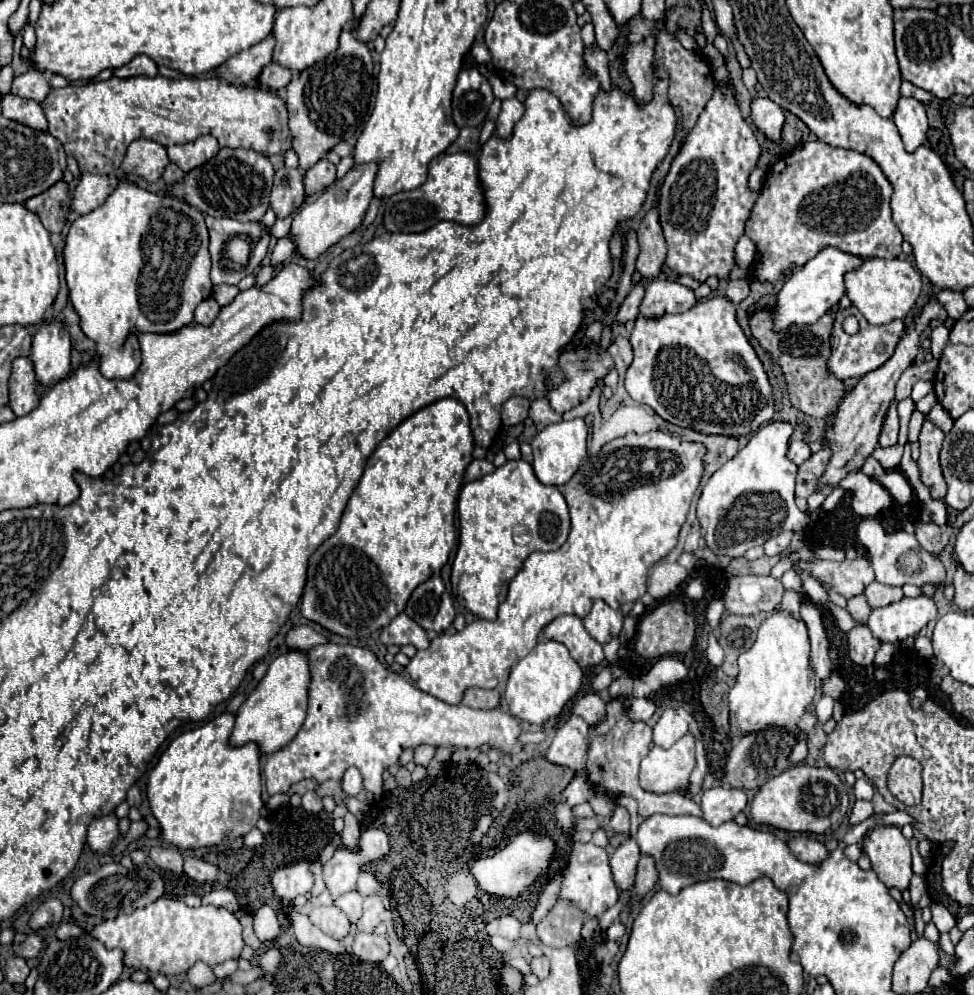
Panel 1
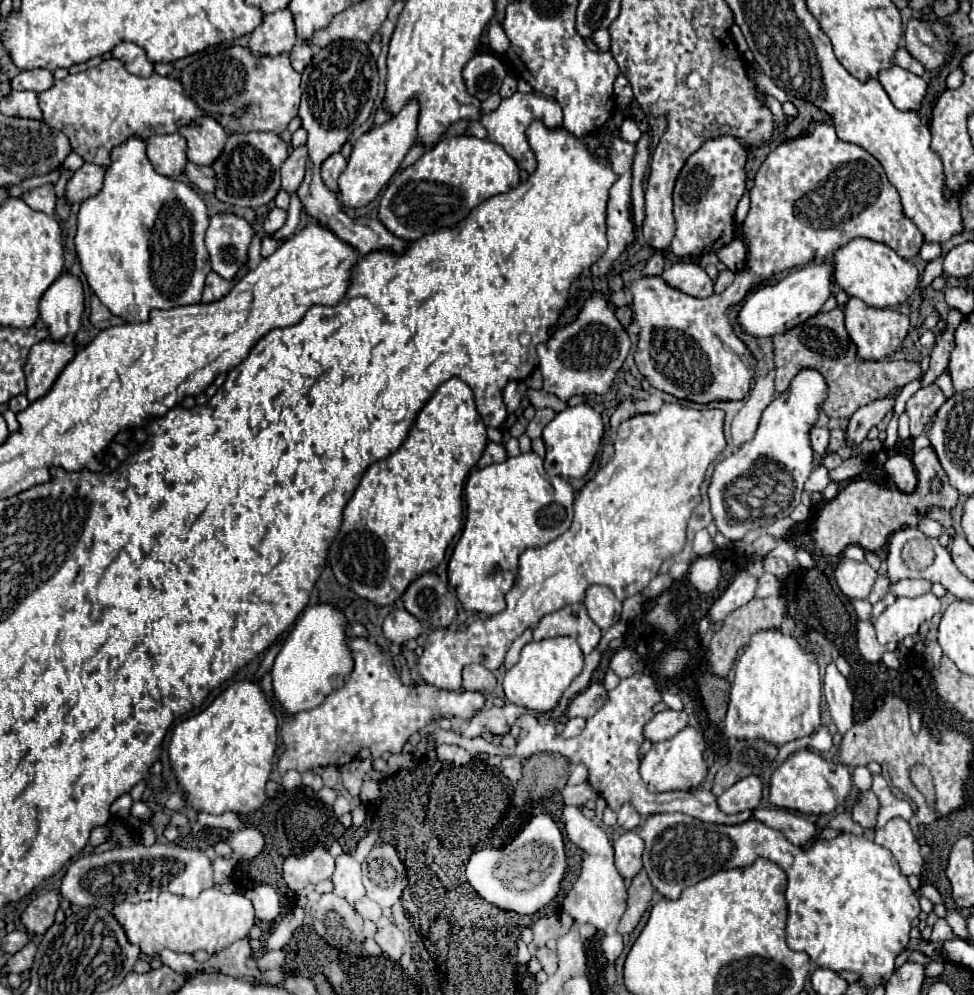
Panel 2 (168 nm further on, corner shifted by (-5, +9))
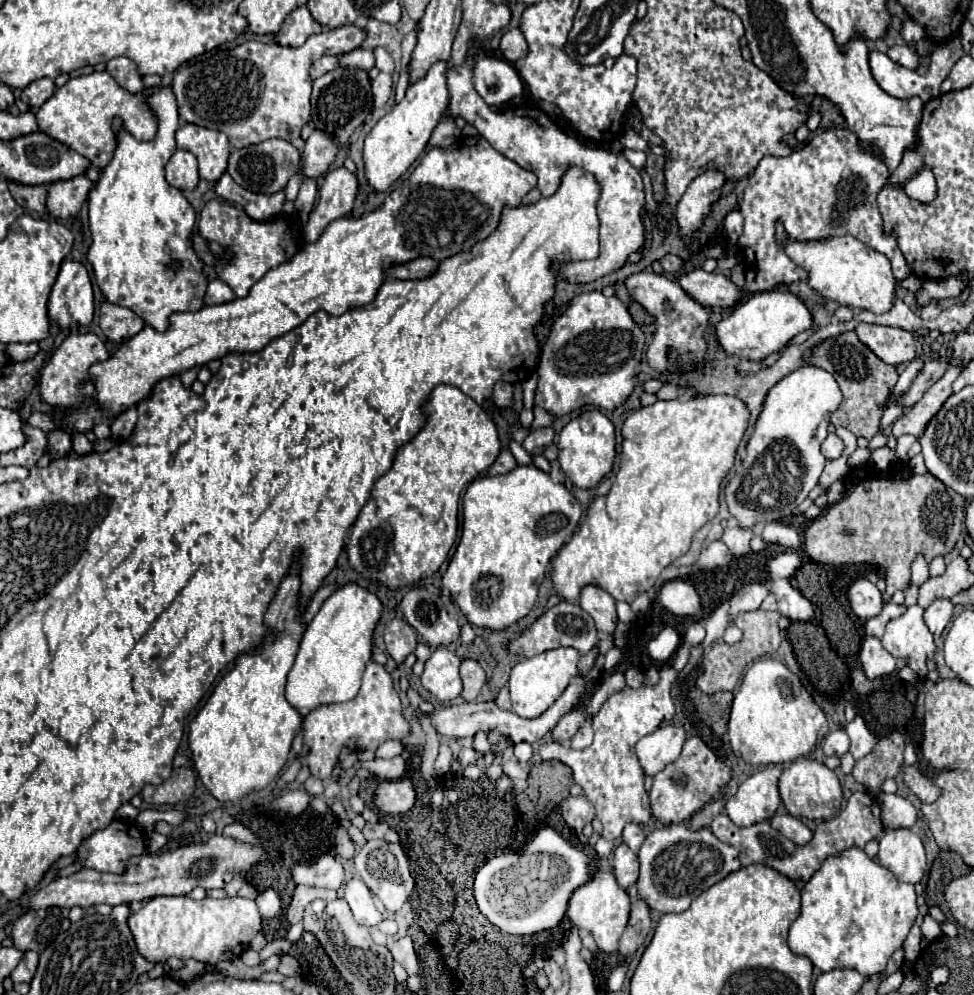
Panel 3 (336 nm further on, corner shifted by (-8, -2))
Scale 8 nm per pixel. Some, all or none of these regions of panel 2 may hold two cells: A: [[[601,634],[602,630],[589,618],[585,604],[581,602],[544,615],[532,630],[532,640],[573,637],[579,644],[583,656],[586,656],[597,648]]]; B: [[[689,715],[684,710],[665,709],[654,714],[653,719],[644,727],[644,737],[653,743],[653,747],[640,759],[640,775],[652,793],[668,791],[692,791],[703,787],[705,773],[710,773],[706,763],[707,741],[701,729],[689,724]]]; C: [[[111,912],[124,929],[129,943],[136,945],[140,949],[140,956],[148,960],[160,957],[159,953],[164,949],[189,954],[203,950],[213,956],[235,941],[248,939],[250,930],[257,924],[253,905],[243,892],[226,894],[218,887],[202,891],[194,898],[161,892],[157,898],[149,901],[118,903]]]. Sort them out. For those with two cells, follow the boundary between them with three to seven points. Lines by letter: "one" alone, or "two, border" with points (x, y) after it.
A: one
B: two, border (690, 724), (679, 730), (671, 738), (653, 743)
C: one

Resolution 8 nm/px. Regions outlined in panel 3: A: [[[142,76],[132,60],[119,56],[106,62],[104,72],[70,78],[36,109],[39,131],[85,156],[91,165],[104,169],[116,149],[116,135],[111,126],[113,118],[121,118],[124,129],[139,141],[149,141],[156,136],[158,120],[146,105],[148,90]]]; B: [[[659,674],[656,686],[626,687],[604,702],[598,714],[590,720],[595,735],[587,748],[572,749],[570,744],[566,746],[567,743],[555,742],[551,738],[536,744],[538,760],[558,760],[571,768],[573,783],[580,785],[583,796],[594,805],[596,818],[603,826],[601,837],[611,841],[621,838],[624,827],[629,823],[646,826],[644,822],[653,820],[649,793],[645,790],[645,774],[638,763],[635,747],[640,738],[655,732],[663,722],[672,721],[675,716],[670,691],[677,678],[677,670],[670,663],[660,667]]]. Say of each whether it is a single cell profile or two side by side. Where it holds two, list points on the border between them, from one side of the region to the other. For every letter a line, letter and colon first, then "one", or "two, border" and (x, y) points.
A: two, border (105, 70), (127, 91), (132, 93), (146, 92)
B: one

